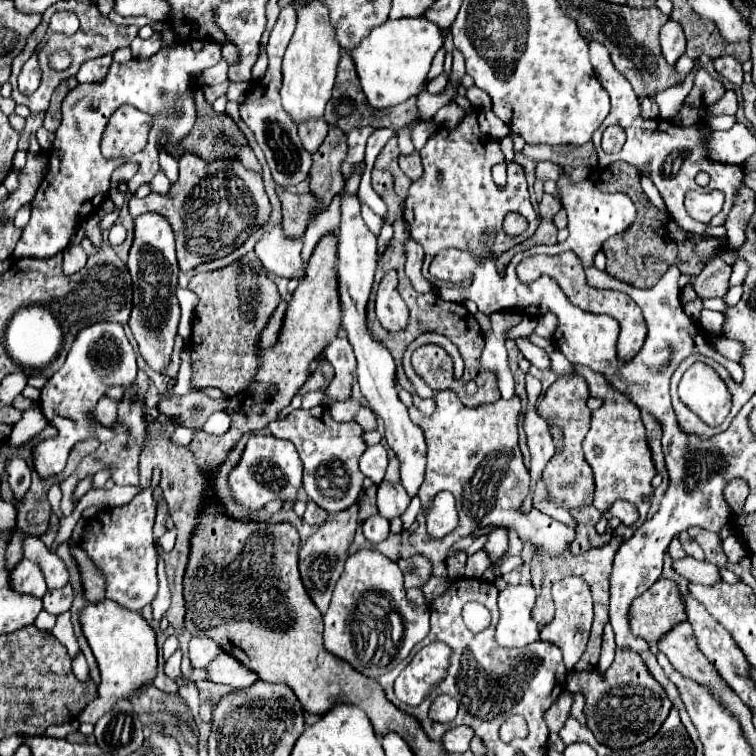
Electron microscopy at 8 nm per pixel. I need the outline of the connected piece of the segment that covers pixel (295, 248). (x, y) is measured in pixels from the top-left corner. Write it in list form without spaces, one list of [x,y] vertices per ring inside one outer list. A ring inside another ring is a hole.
[[[282,224],[274,226],[272,230],[264,232],[262,238],[256,242],[256,254],[264,268],[276,276],[284,278],[302,278],[304,266],[300,258],[302,238],[290,238],[282,232]]]

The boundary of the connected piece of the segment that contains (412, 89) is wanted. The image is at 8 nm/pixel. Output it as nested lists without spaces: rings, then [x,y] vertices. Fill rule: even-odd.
[[[400,18],[400,20],[388,20],[380,26],[376,26],[362,42],[350,50],[350,56],[354,60],[362,90],[366,94],[366,100],[374,108],[388,108],[400,102],[406,102],[410,96],[418,96],[424,90],[424,80],[430,70],[434,54],[442,48],[442,32],[438,26],[432,26],[432,22],[414,22],[424,18]]]

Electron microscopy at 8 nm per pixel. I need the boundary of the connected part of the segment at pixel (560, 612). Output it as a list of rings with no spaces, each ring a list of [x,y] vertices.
[[[564,578],[552,586],[552,600],[556,606],[554,620],[540,630],[540,640],[556,644],[564,654],[564,664],[568,670],[580,660],[580,654],[586,650],[593,622],[593,601],[590,588],[582,578]]]

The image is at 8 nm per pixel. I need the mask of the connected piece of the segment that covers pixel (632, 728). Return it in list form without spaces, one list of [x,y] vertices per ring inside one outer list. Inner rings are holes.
[[[616,648],[616,658],[604,672],[568,672],[566,690],[584,694],[586,726],[592,730],[594,738],[608,748],[632,748],[646,742],[660,730],[670,712],[670,700],[664,688],[650,676],[642,658],[628,648]]]

